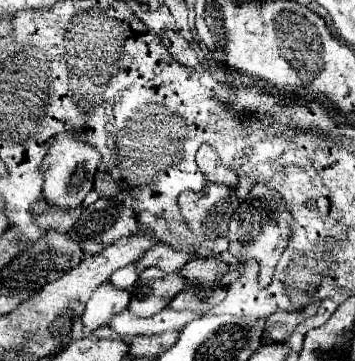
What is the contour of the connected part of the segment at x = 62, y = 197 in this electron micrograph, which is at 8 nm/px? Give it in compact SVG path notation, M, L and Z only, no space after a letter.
M60 134L54 140L54 146L48 150L48 172L44 182L44 198L54 208L74 208L84 202L86 194L92 190L92 180L100 164L100 152L86 144L78 142L78 134Z

